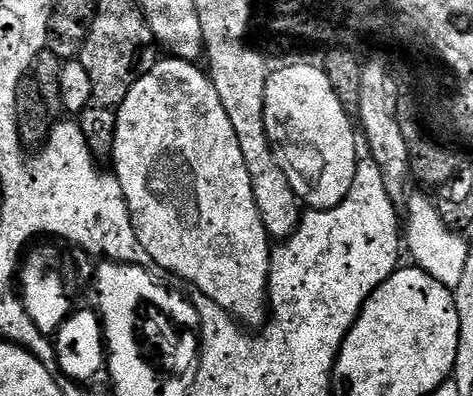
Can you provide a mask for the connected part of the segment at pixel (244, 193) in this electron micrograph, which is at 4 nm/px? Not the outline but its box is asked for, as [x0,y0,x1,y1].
[111,58,271,329]

